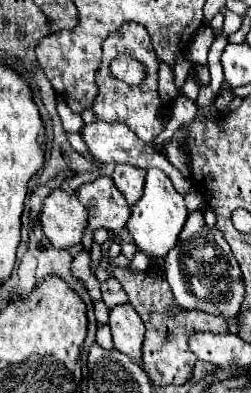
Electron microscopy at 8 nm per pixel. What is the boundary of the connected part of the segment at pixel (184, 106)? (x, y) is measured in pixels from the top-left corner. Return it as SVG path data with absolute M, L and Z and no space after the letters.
M180 93L173 102L172 117L166 124L166 128L154 139L151 145L155 147L158 143L172 138L182 124L194 121L197 110L196 104Z

